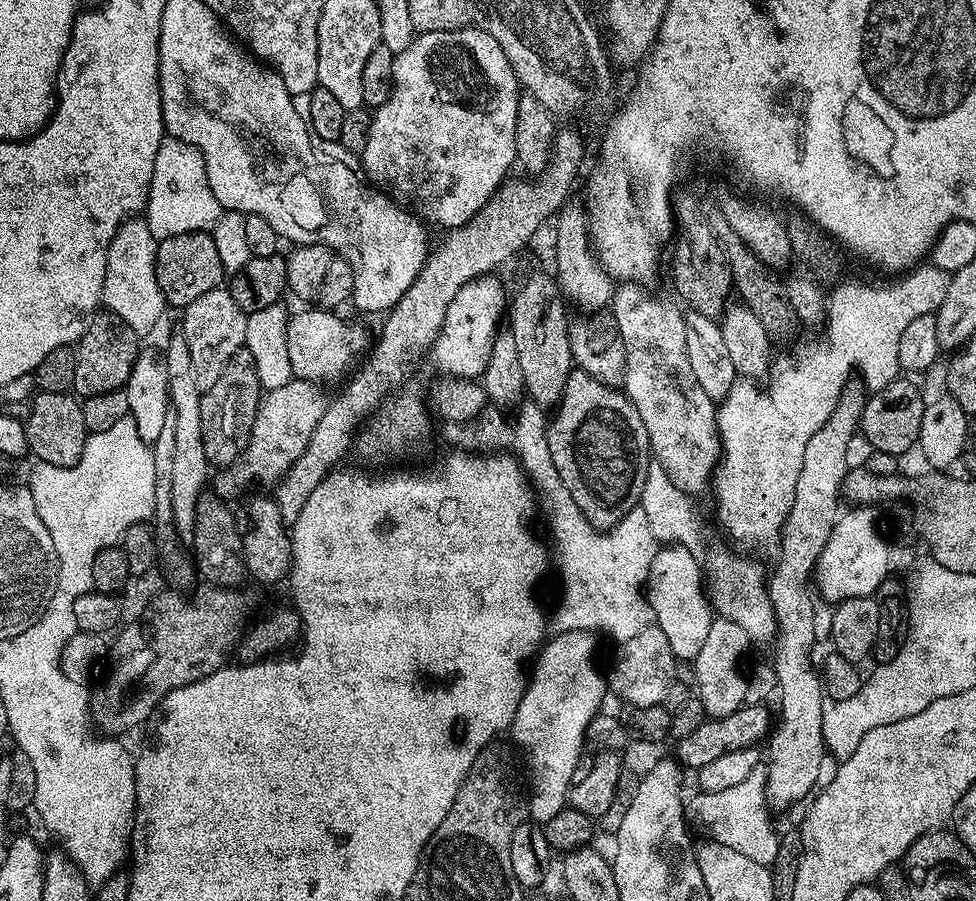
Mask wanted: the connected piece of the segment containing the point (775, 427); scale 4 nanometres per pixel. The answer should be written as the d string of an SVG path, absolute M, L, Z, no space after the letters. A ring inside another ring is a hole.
M931 262L924 263L913 267L907 274L893 279L896 281L894 281L893 284L886 285L885 288L871 288L868 284L837 283L826 296L827 317L822 324L824 340L812 340L809 344L802 345L793 356L780 356L777 360L775 357L775 359L771 361L770 367L766 372L766 377L768 376L768 389L766 389L765 392L760 392L759 386L751 379L740 378L737 379L735 383L732 383L730 390L725 394L723 400L719 401L716 410L716 429L720 432L722 462L716 465L714 473L714 488L716 484L716 512L720 515L720 524L726 531L728 531L729 538L737 540L737 542L741 544L741 546L739 545L741 549L775 549L777 545L779 545L780 531L784 525L784 519L790 510L790 506L794 506L794 486L798 482L798 470L802 470L802 454L806 454L806 442L810 442L810 438L814 438L814 434L818 434L818 430L822 430L826 418L830 418L830 414L834 414L834 406L842 394L844 385L847 384L849 380L853 379L855 372L852 371L857 368L857 370L860 371L860 373L858 373L859 379L872 390L886 386L886 382L897 379L897 377L901 375L902 369L898 360L898 340L902 335L902 330L905 330L906 326L908 326L914 318L918 318L920 315L935 314L942 306L942 301L946 298L946 290L950 290L950 282L952 281L951 272L942 270L937 264Z

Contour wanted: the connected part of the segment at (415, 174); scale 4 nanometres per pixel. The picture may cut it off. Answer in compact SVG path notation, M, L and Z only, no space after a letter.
M478 26L441 32L421 32L412 39L410 46L406 46L406 50L395 53L395 58L390 98L386 98L386 102L382 102L382 106L372 112L370 138L366 138L366 150L362 153L365 172L363 175L391 200L395 200L397 204L401 204L412 215L420 217L429 225L441 224L444 230L460 228L491 200L496 189L511 173L508 171L516 164L514 122L518 122L518 102L522 95L520 81L517 80L506 54L502 54L502 46L498 46L498 42L494 42L494 38L490 38L490 34Z

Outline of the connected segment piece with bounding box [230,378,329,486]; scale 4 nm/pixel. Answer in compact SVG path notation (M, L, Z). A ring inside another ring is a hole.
M293 378L286 382L286 386L271 389L261 399L248 445L240 459L230 468L230 473L238 483L252 484L257 480L260 484L272 486L284 477L302 450L306 450L310 434L314 434L314 426L318 426L322 414L328 408L329 397L324 396L320 388L323 387L311 380Z

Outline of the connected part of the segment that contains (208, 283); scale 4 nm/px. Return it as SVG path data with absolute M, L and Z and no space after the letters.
M211 231L178 234L174 238L159 241L156 246L156 281L165 301L177 310L188 307L194 298L202 298L202 294L210 294L210 290L221 287L225 283L226 273L222 266L222 258L218 258L218 249L214 246Z

